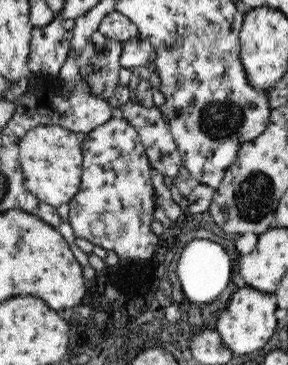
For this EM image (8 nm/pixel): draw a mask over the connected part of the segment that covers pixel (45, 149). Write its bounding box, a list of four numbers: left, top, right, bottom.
[19,125,83,208]

